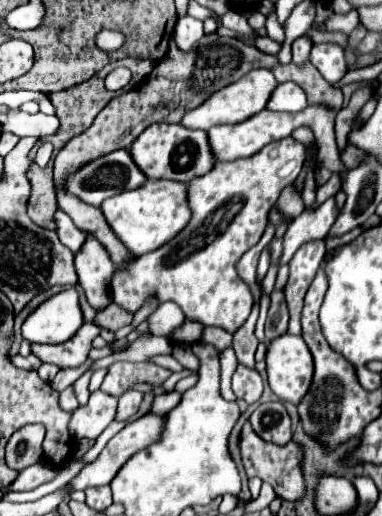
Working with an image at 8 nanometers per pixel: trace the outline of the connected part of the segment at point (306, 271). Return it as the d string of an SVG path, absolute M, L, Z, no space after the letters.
M311 241L303 245L291 259L291 275L285 285L285 297L291 313L289 321L289 333L301 335L301 309L303 309L303 297L325 257L325 243L323 241Z

